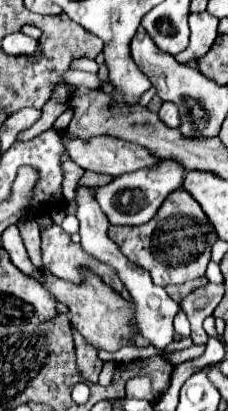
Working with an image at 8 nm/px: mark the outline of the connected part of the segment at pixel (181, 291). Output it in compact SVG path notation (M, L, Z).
M204 275L204 277L198 277L198 279L194 279L194 281L188 281L188 283L184 283L184 285L168 285L168 287L166 287L166 293L168 293L176 303L182 303L182 299L184 299L186 295L190 295L194 289L204 287L204 285L208 285L208 277L206 277L206 275Z

